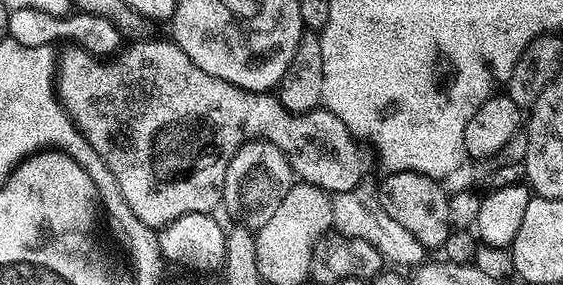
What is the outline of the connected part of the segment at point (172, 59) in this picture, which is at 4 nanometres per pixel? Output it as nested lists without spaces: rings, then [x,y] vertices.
[[[174,41],[154,42],[129,42],[128,48],[125,46],[123,50],[111,57],[101,57],[99,54],[93,54],[87,48],[77,45],[65,46],[68,48],[64,52],[62,50],[59,52],[58,66],[54,76],[56,94],[64,107],[64,112],[72,118],[72,122],[86,137],[86,141],[90,141],[90,145],[94,145],[94,149],[100,154],[102,161],[106,161],[110,173],[114,173],[114,181],[118,181],[118,189],[122,189],[122,197],[126,201],[126,205],[130,205],[130,209],[134,209],[134,217],[141,219],[146,226],[161,229],[184,214],[215,212],[215,207],[218,207],[218,184],[223,180],[234,153],[244,142],[254,139],[264,139],[267,143],[276,146],[288,158],[288,163],[292,166],[293,176],[297,180],[320,187],[329,193],[352,191],[361,186],[363,179],[360,178],[364,175],[364,155],[360,152],[361,144],[348,132],[346,125],[342,125],[342,121],[338,121],[338,117],[334,117],[334,113],[330,113],[327,109],[303,113],[288,111],[275,94],[267,91],[247,91],[238,85],[230,85],[230,81],[222,81],[218,77],[198,69],[198,65],[194,65],[194,61],[190,61],[190,57],[186,57],[186,53]]]

